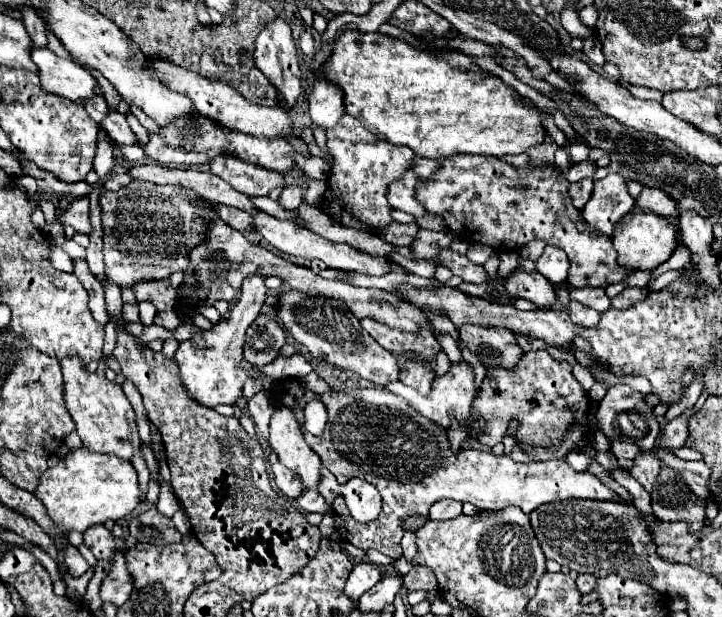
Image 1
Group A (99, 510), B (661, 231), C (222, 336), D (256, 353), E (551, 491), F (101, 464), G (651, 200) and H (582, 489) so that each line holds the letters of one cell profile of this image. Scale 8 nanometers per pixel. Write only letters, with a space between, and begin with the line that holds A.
A F
B
C
D
E H
G

